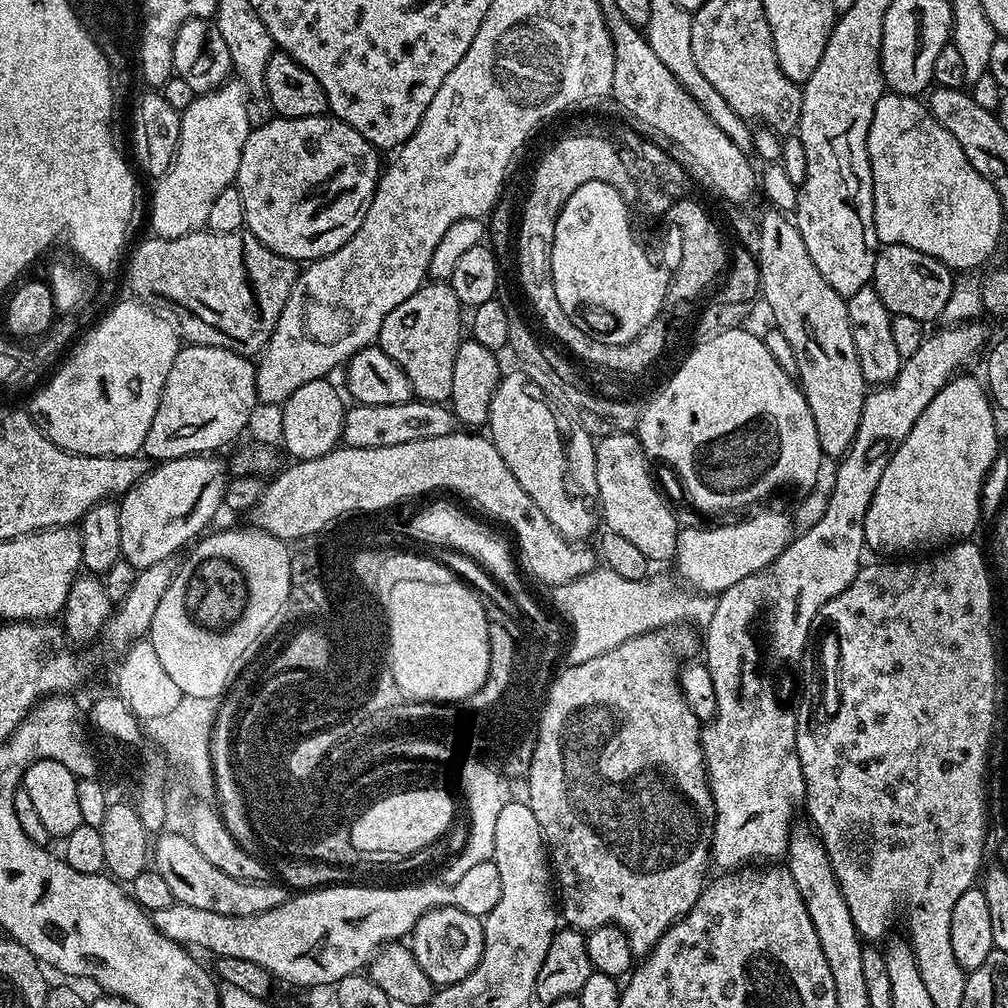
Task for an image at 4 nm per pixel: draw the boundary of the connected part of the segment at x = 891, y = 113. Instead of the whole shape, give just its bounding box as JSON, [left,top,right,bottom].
[868,91,1006,270]

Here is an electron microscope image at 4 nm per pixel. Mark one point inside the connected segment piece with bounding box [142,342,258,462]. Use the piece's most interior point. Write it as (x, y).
(206, 381)

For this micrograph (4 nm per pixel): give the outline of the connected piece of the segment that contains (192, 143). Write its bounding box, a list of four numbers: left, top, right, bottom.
[158,78,254,202]

